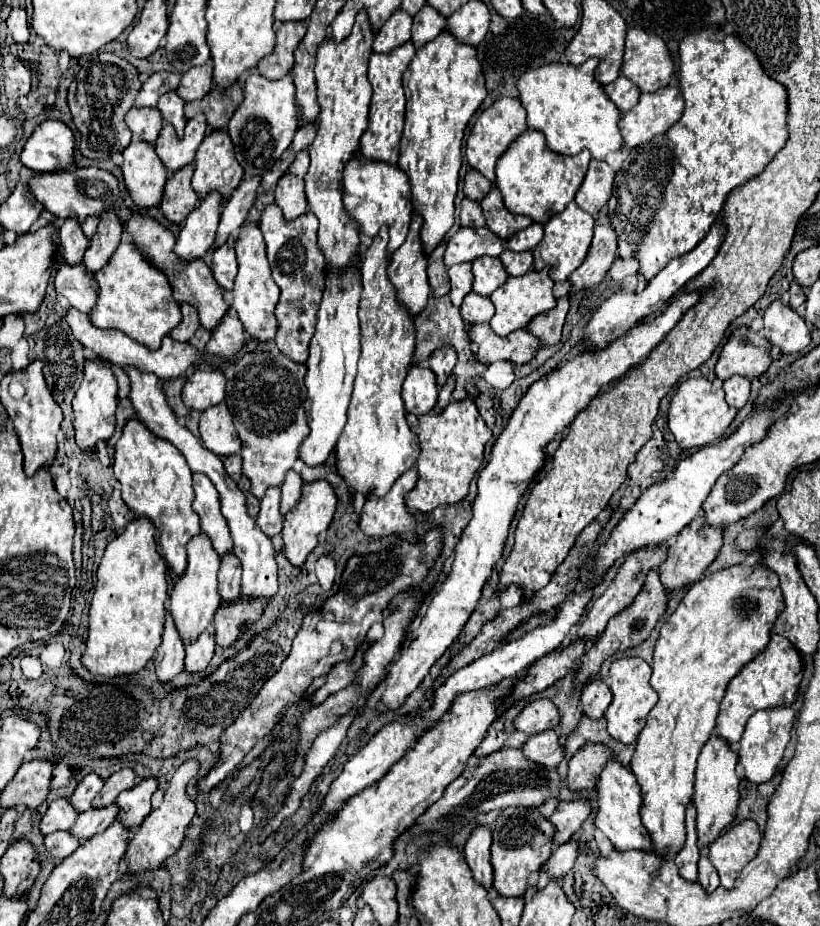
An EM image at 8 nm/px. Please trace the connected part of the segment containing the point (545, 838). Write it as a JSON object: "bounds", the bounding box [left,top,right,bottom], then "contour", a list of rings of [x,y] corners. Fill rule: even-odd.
{"bounds":[491,807,555,897],"contour":[[[507,807],[501,811],[493,825],[491,863],[495,867],[495,891],[503,897],[521,897],[527,887],[527,879],[533,871],[539,871],[553,853],[555,825],[535,807]]]}

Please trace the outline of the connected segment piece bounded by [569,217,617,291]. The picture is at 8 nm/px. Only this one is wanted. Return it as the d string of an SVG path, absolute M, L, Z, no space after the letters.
M599 217L587 259L583 261L581 267L577 267L575 273L569 275L569 283L579 291L599 285L603 281L607 269L611 267L615 253L617 253L615 231L611 231L607 217Z

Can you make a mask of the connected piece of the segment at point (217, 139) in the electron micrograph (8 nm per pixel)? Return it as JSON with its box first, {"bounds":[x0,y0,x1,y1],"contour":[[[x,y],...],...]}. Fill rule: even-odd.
{"bounds":[193,131,243,199],"contour":[[[209,131],[197,149],[193,189],[199,193],[199,197],[207,195],[209,191],[219,191],[223,199],[229,199],[241,177],[243,169],[235,159],[233,143],[227,131]]]}

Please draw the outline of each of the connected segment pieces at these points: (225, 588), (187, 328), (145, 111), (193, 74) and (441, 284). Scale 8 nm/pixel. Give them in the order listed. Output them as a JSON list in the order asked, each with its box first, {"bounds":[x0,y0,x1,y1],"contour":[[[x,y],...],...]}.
[{"bounds":[219,551,241,601],"contour":[[[233,551],[225,553],[221,561],[219,593],[223,601],[231,601],[241,595],[241,563]]]},{"bounds":[171,305,201,341],"contour":[[[181,305],[181,311],[183,311],[183,321],[179,323],[179,327],[175,327],[175,331],[171,331],[171,337],[175,341],[189,341],[195,335],[197,327],[201,325],[199,311],[193,305]]]},{"bounds":[125,107,163,141],"contour":[[[131,107],[125,121],[133,135],[145,141],[155,141],[163,127],[163,117],[161,111],[157,111],[157,107]]]},{"bounds":[177,63,211,101],"contour":[[[211,63],[191,67],[187,73],[183,73],[183,79],[177,87],[177,93],[181,95],[183,101],[195,101],[201,99],[211,91]]]},{"bounds":[429,241,449,297],"contour":[[[441,241],[431,253],[429,253],[429,285],[435,297],[443,297],[449,293],[449,277],[447,277],[447,267],[443,263],[443,251],[445,251],[445,241]]]}]

